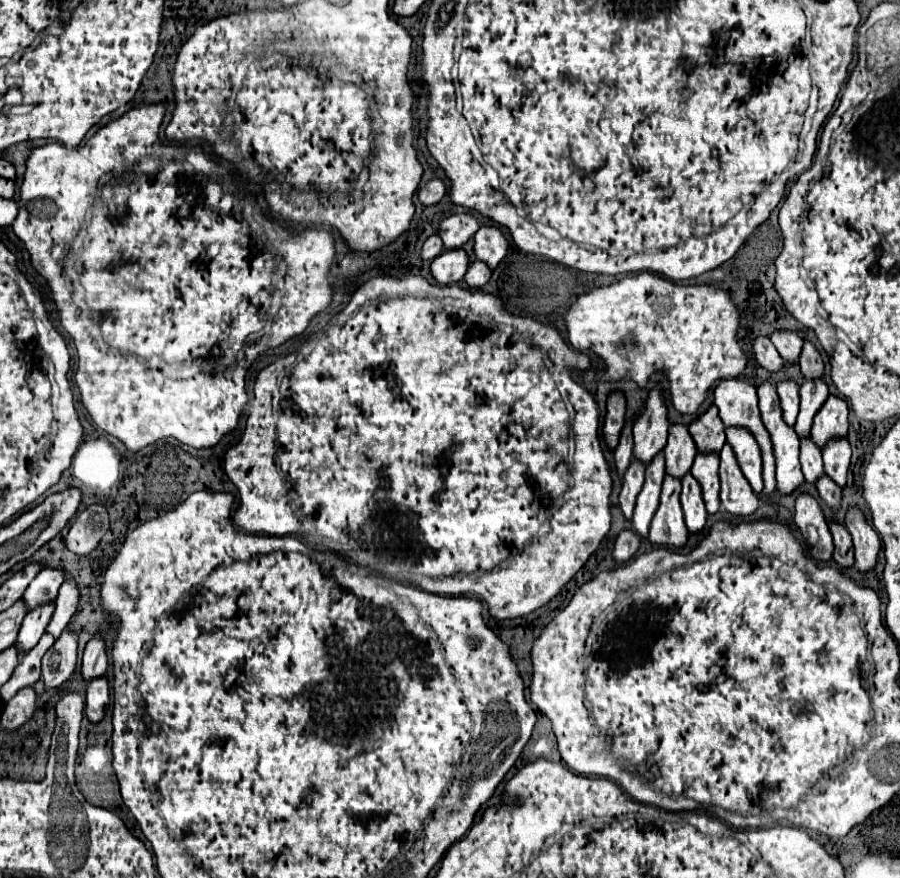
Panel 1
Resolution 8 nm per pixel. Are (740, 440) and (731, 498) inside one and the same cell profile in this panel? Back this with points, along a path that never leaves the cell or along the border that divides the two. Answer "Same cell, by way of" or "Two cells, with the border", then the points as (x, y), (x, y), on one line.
Two cells, with the border (726, 442), (732, 446), (738, 458), (738, 465), (742, 469), (744, 477), (750, 482), (754, 493), (761, 495)

